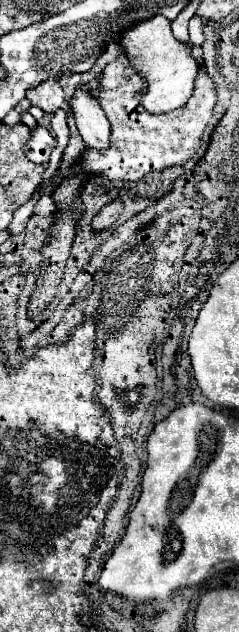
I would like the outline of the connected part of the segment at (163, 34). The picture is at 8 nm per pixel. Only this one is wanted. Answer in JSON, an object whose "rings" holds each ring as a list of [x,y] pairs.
{"rings":[[[150,16],[148,20],[136,22],[130,26],[122,36],[120,36],[120,46],[128,60],[132,62],[132,68],[144,78],[146,84],[146,94],[142,98],[144,108],[154,114],[170,112],[176,108],[182,108],[188,98],[192,96],[192,88],[198,76],[198,62],[192,56],[192,44],[190,42],[180,42],[174,38],[170,20],[166,16]]]}

